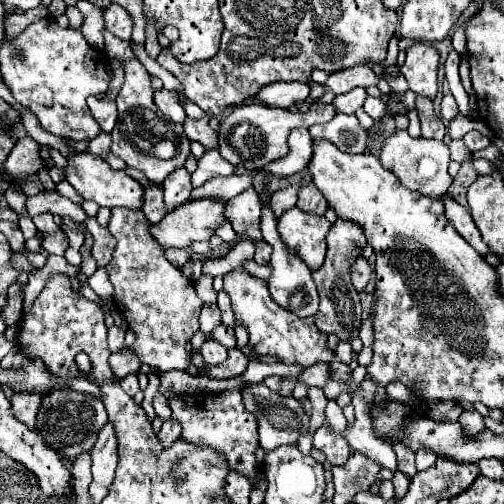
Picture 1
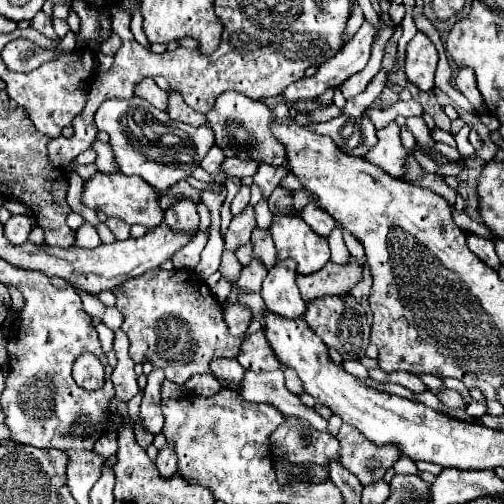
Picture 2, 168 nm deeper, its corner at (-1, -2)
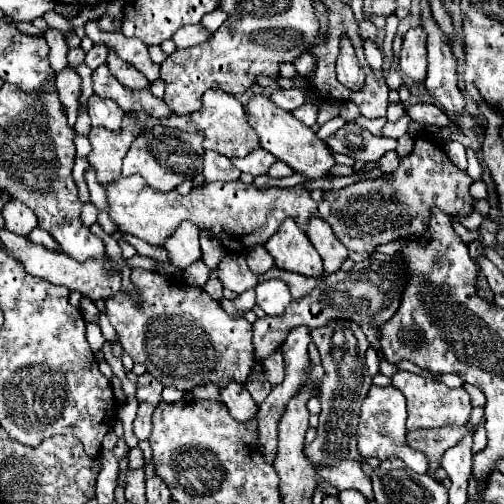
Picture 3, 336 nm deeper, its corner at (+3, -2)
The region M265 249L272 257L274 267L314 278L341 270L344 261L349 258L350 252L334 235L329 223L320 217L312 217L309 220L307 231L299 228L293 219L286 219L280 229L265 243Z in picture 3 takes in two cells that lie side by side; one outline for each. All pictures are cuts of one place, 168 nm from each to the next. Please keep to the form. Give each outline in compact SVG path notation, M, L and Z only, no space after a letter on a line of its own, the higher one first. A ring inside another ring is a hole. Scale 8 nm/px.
M312 217L306 233L324 263L324 274L341 270L350 251L334 235L329 223L320 217Z
M286 219L280 229L265 243L274 267L305 277L324 276L324 263L319 252L307 237L306 231L297 226L293 219Z

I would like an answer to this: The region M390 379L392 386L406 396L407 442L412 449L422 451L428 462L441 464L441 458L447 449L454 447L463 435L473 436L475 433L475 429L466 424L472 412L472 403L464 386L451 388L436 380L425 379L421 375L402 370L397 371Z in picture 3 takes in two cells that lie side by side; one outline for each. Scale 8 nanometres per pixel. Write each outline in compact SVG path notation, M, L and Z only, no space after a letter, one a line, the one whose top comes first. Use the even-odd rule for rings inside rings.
M399 370L391 376L391 384L406 396L408 418L406 428L408 430L434 430L448 426L465 426L472 412L470 395L464 386L451 388L444 383L425 379L409 371Z
M466 424L462 427L448 426L434 430L408 430L407 442L412 449L422 451L428 462L441 464L443 453L454 447L465 434L473 436L475 429Z

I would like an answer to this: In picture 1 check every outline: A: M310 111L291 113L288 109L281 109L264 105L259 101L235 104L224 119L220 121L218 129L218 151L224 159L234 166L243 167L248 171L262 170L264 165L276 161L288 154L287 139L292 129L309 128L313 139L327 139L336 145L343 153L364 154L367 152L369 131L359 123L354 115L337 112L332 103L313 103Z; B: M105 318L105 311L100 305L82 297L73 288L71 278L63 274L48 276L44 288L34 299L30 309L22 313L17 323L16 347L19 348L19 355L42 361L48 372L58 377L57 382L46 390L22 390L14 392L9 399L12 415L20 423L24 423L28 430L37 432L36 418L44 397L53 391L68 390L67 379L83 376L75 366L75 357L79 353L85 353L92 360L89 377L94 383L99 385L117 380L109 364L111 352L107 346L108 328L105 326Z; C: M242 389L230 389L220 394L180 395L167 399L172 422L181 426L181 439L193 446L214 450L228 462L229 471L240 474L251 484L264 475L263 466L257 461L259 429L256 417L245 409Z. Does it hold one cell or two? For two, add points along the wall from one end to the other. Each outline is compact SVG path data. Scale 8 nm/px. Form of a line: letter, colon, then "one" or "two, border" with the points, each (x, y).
A: two, border (336, 111), (330, 120), (323, 123), (314, 123), (309, 128)
B: one
C: one

